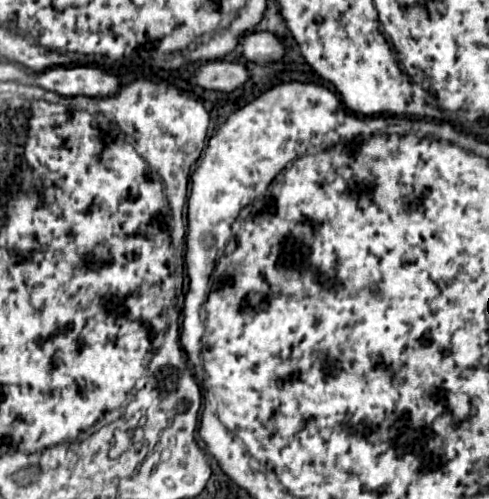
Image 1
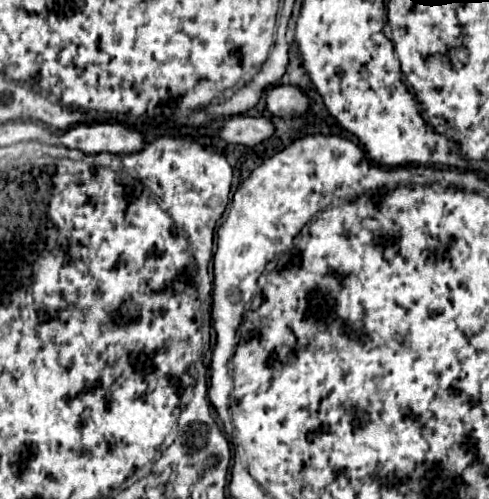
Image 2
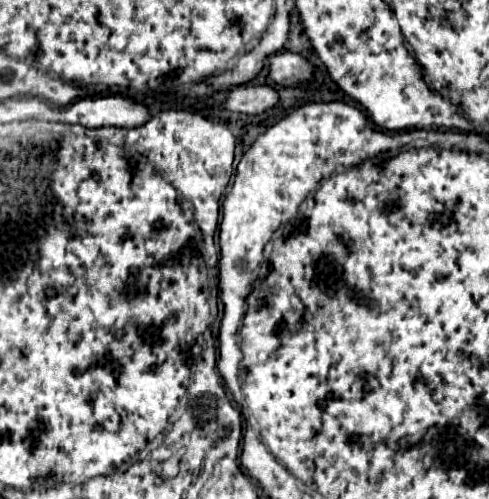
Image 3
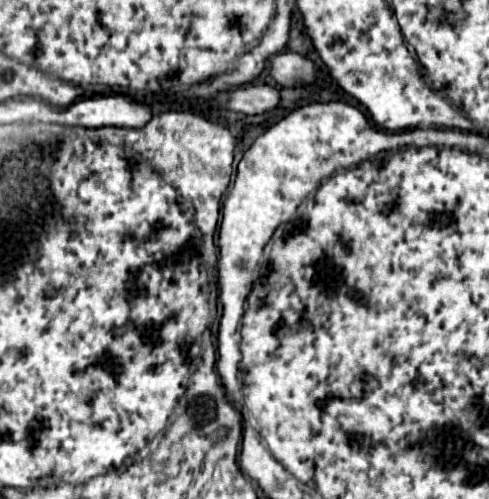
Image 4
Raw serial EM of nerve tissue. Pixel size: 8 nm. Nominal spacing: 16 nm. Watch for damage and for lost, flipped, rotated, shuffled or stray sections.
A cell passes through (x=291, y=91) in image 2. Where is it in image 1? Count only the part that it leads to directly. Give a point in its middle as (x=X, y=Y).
(x=264, y=49)

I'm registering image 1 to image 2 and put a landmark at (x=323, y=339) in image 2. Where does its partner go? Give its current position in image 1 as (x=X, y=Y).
(x=295, y=287)

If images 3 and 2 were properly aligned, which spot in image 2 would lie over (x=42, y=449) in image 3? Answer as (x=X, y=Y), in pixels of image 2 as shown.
(x=29, y=473)

